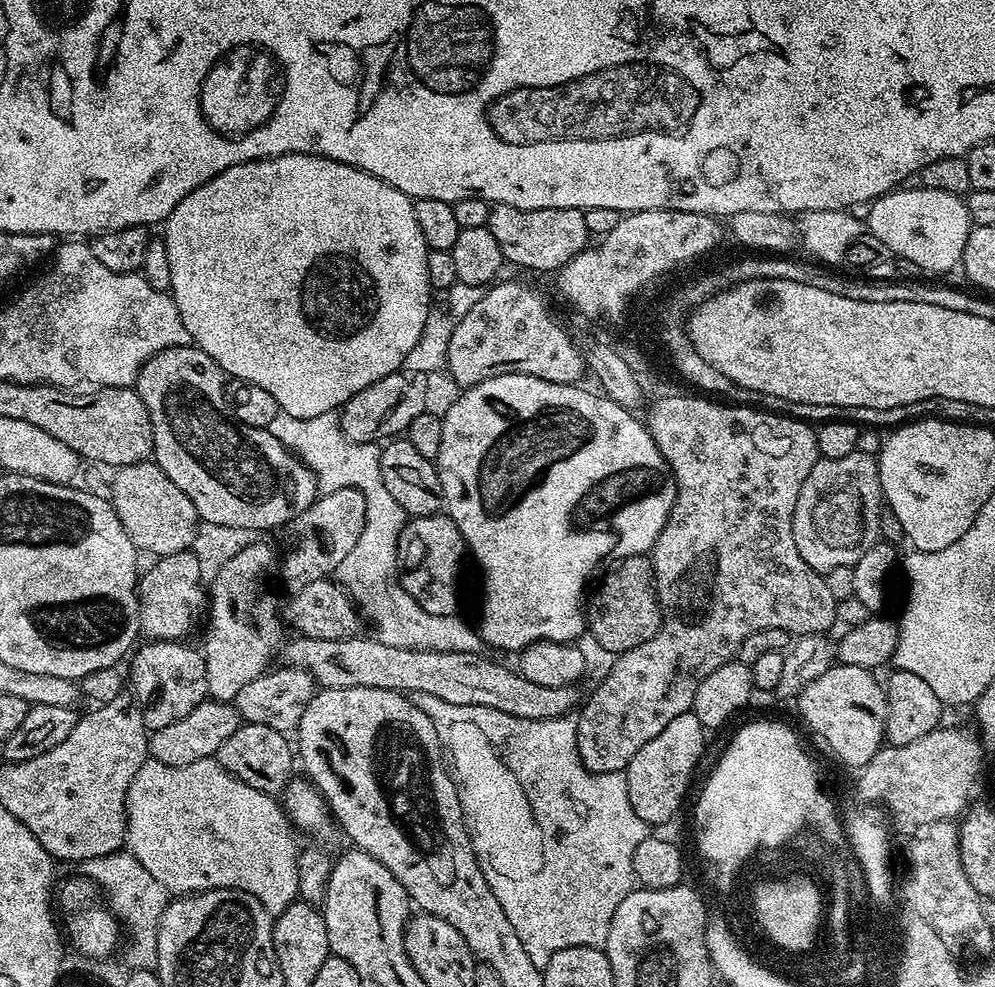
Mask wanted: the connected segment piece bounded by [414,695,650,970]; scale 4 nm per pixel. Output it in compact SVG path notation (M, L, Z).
M421 695L415 697L414 703L428 715L430 722L434 722L434 730L438 730L440 747L444 749L450 761L452 779L456 782L458 798L472 838L472 849L476 852L480 869L490 890L494 890L494 898L502 902L502 910L506 910L506 918L510 918L510 926L514 926L514 934L522 938L522 946L526 946L530 962L534 962L534 966L542 970L558 950L566 950L570 946L602 946L606 942L606 934L610 934L614 910L618 910L622 898L629 896L637 883L634 874L634 850L638 850L638 845L650 835L650 825L642 822L642 818L634 814L634 806L630 806L630 794L624 772L589 772L580 761L576 740L566 750L554 750L554 746L558 744L558 740L554 738L558 738L558 734L562 734L562 738L576 738L570 736L576 734L576 722L571 715L531 720L518 718L514 714L502 714L502 710L494 710L490 706L456 706L450 702L442 702L442 698Z

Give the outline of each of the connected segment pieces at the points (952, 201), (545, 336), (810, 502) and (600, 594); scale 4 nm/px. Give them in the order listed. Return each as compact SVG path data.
M901 186L871 201L866 215L867 231L884 242L893 257L901 256L924 272L948 272L956 268L963 258L968 233L974 227L967 203L959 196L946 194L946 190L908 187Z
M503 280L493 283L484 291L482 298L478 298L478 302L474 302L474 307L467 312L466 318L454 326L454 334L450 334L446 372L452 375L453 382L465 389L502 374L526 374L546 382L576 384L579 376L586 372L584 354L577 341L572 341L571 334L552 317L547 298L532 284L523 284L520 280Z
M857 450L844 458L826 457L817 460L810 474L806 474L802 490L798 490L798 502L792 515L794 546L798 546L798 554L802 554L808 565L821 574L829 574L835 568L851 569L858 562L858 558L862 558L862 554L866 554L866 550L870 550L870 546L874 546L881 539L879 516L883 500L880 465L875 455Z
M627 556L615 565L613 572L608 572L600 580L596 593L586 600L586 632L596 639L600 648L611 654L634 650L642 642L650 642L660 633L662 605L656 596L656 575L652 569L652 557Z

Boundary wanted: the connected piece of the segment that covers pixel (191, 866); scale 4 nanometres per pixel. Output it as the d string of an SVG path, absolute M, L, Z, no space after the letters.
M214 758L190 762L190 766L166 766L154 759L147 759L144 765L134 774L134 782L130 782L130 790L126 794L124 813L128 819L126 848L156 878L169 894L191 894L193 892L209 892L215 888L237 888L246 894L254 894L262 902L266 911L279 914L286 906L294 903L298 896L298 843L292 837L293 825L290 823L283 807L273 797L262 790L254 790L254 786L246 786L238 778L231 776Z

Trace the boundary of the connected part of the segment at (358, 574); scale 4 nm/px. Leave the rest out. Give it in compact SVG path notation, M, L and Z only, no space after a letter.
M281 411L274 422L270 422L268 432L311 470L321 493L353 488L366 498L366 522L362 526L362 534L358 534L358 542L354 542L350 554L342 558L334 576L340 587L352 597L367 623L369 620L376 627L376 639L390 646L421 648L431 652L477 651L482 641L473 625L471 628L456 614L439 616L437 612L428 611L408 593L402 576L400 580L400 533L404 531L406 514L382 482L380 448L376 444L350 442L340 429L340 418L336 412L318 414L314 418L294 418Z

